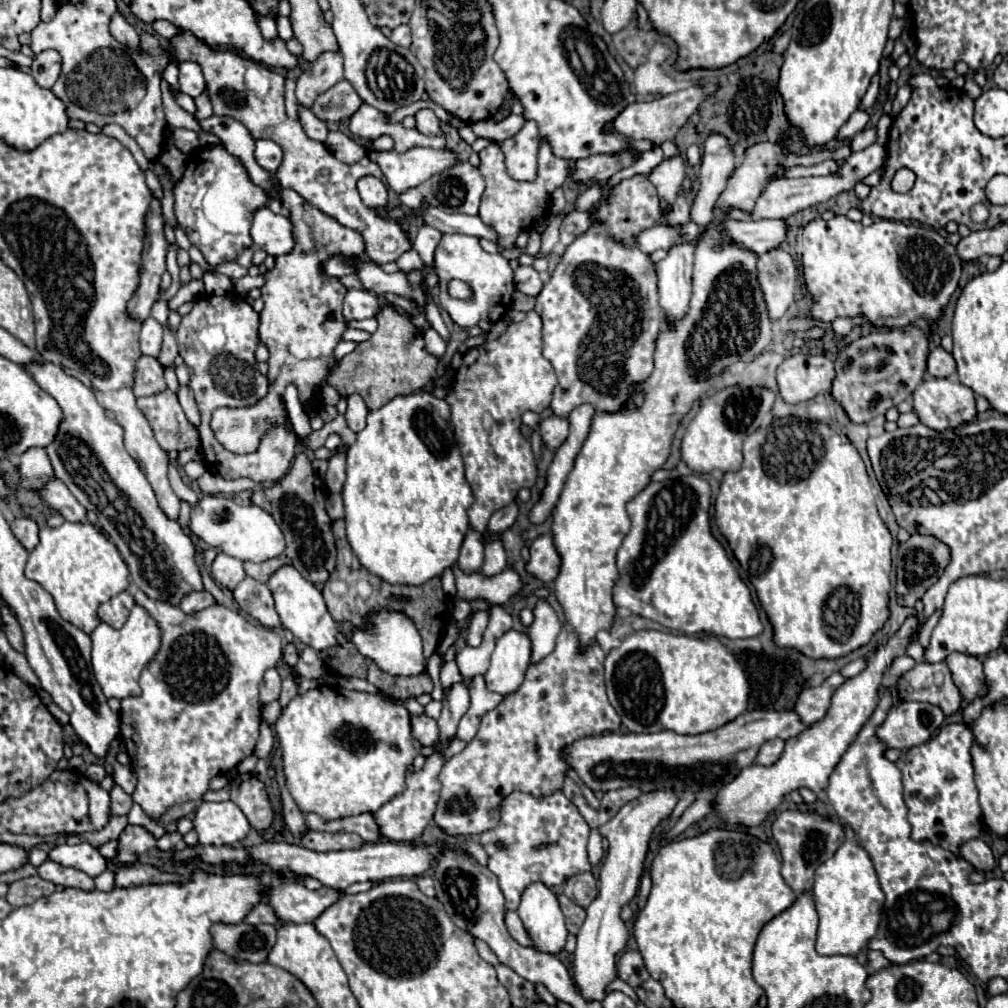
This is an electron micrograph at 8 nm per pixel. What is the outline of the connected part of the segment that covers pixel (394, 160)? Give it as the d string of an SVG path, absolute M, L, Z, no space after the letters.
M412 148L408 152L374 152L368 154L370 160L374 160L386 180L388 186L396 192L402 194L410 188L420 186L424 180L428 180L434 174L440 174L446 168L452 168L454 162L458 160L458 154L454 150L432 150L432 148Z

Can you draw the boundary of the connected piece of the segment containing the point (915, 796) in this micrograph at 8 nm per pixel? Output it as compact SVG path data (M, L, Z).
M946 724L928 742L910 748L894 762L902 772L904 802L908 806L912 840L928 840L960 856L960 846L964 842L982 836L982 810L978 804L978 794L974 794L972 780L972 746L974 734L966 724Z

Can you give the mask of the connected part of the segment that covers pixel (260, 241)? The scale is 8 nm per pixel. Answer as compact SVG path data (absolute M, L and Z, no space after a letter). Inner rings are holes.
M266 206L256 210L250 236L254 240L254 246L262 248L270 256L286 254L294 248L294 236L292 236L292 224L282 214L272 214Z

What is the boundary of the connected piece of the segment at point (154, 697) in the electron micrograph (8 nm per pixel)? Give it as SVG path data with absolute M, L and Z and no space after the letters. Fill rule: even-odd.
M142 590L136 592L134 600L158 622L162 644L140 674L142 696L122 700L120 734L136 774L132 798L142 806L148 818L158 822L160 816L174 804L200 800L210 788L210 780L214 776L228 774L254 752L260 728L258 686L264 672L274 668L282 658L282 640L274 630L264 628L248 620L244 614L218 604L196 614L184 614L178 606L156 602Z

